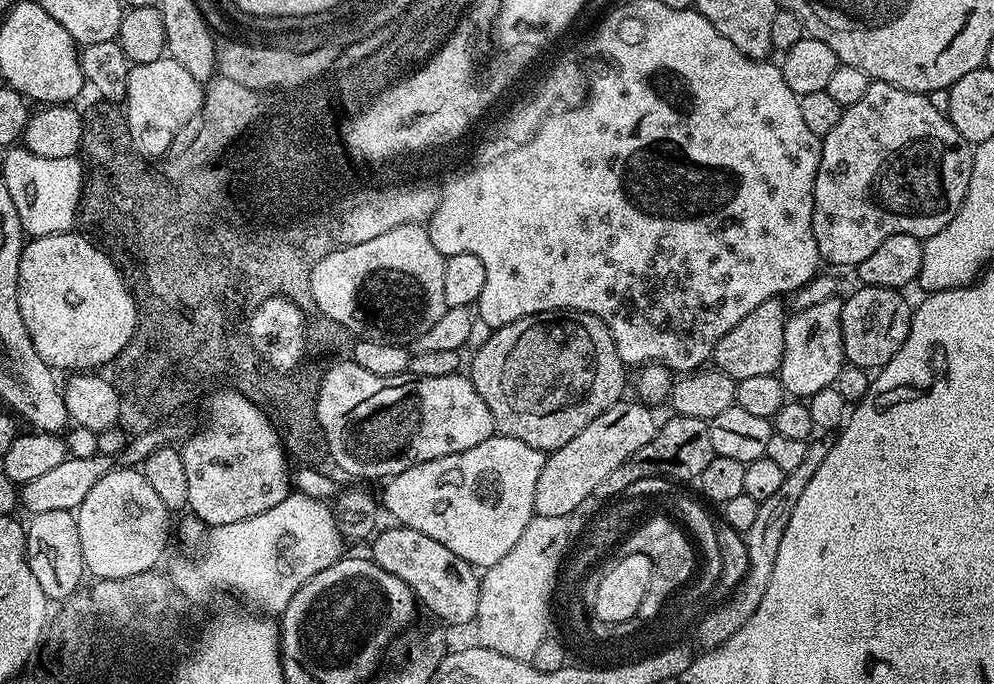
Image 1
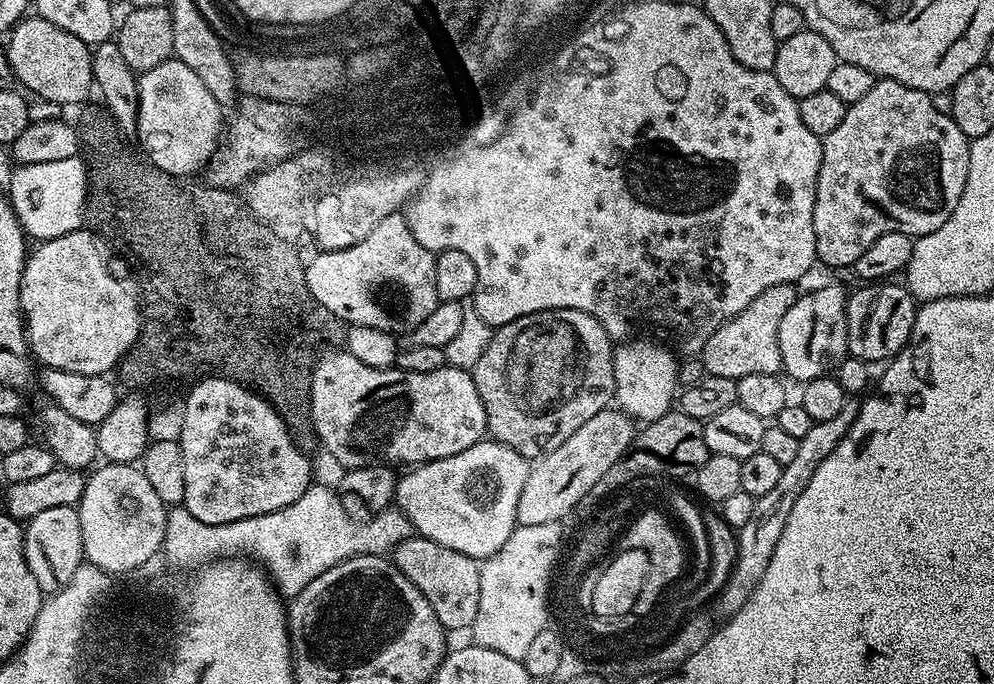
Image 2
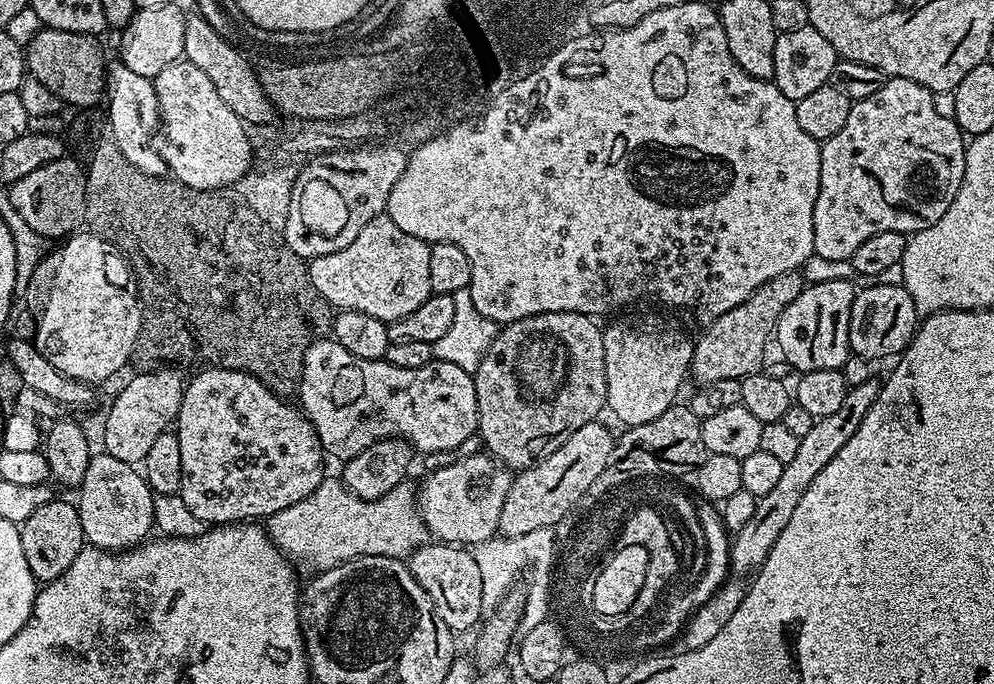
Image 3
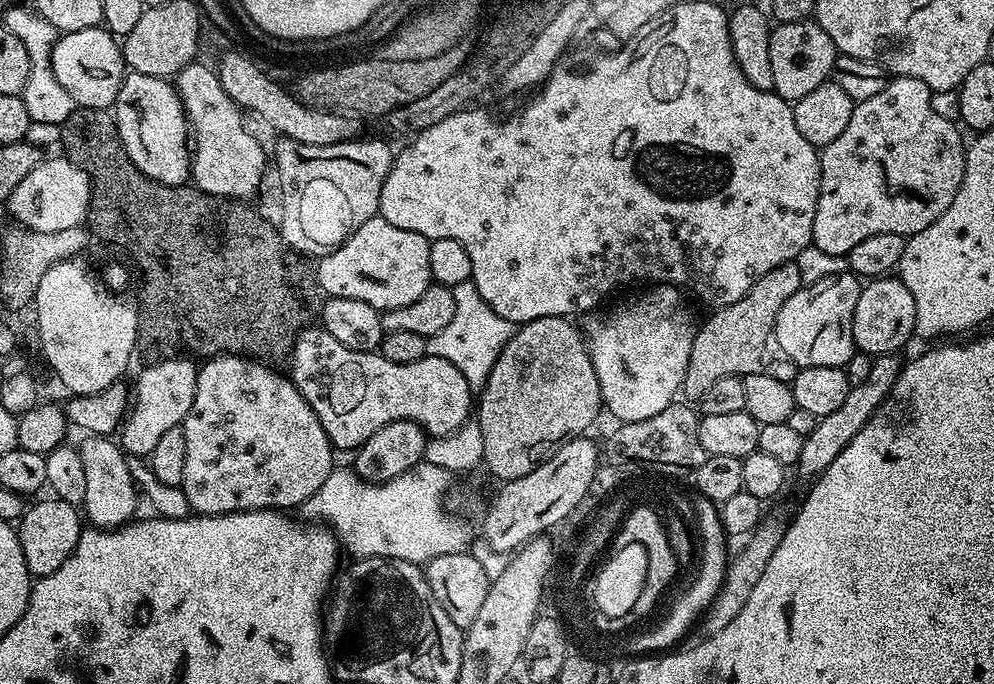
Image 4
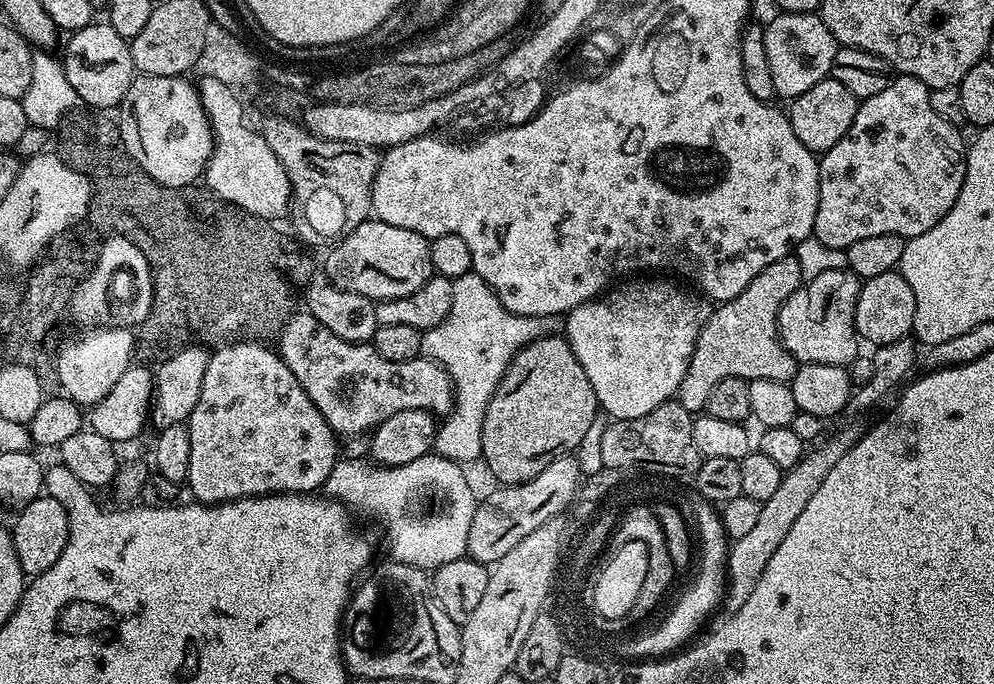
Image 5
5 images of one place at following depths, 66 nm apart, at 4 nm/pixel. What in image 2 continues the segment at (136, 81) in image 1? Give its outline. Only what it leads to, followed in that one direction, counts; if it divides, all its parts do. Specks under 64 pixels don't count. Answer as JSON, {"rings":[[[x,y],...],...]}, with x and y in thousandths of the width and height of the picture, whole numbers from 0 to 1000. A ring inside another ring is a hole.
{"rings":[[[174,85],[140,107],[137,137],[137,192],[148,238],[165,240],[165,251],[173,257],[198,253],[201,237],[203,243],[210,235],[218,218],[217,205],[227,187],[223,154],[211,137],[207,120],[187,91]]]}

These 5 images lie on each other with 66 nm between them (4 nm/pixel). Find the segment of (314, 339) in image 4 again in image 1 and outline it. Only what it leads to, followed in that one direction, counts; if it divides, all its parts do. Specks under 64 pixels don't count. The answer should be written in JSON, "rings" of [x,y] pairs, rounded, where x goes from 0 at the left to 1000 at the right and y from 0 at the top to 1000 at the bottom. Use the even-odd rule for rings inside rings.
{"rings":[[[348,532],[339,538],[336,544],[327,544],[324,564],[320,570],[320,610],[329,626],[330,640],[333,643],[334,655],[329,665],[350,696],[363,696],[366,702],[382,702],[392,696],[404,693],[404,687],[412,687],[412,681],[421,681],[425,675],[433,675],[437,670],[449,670],[449,664],[465,664],[465,658],[473,658],[481,652],[481,646],[489,646],[499,632],[499,618],[493,605],[493,594],[485,588],[481,570],[477,570],[474,554],[470,548],[460,547],[457,550],[446,550],[445,553],[407,553],[406,550],[389,550],[386,556],[379,554],[378,547],[372,547],[372,541],[362,542],[362,538]]]}

